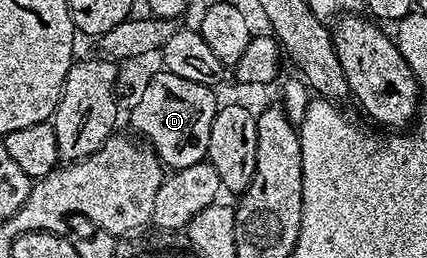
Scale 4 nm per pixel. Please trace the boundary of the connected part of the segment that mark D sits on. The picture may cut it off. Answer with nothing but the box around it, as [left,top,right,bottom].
[131,70,219,170]

